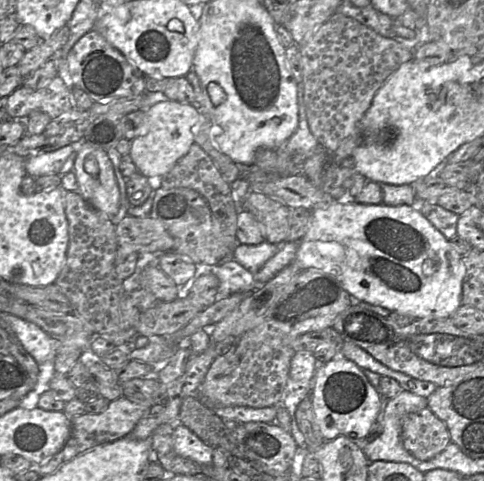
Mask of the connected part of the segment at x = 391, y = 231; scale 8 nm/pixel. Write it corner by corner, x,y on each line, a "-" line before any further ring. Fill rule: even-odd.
336,200
311,210
307,232
292,262
301,271
316,270
335,277
355,301
382,306
416,319
449,318
462,305
465,266
462,256
418,209
410,205
361,204

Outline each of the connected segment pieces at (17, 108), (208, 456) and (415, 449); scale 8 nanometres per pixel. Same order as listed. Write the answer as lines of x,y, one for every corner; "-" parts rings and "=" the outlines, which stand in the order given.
55,77
44,88
31,89
24,85
19,86
7,97
7,118
13,120
26,119
30,113
40,110
48,114
51,119
73,109
74,102
71,89
69,89
60,77
=
181,424
173,430
173,454
204,465
213,463
213,448
=
428,406
404,417
401,440
404,448
421,461
432,459
451,442
447,426

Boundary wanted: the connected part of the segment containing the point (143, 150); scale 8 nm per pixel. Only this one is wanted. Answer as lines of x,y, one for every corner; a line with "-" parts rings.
169,99
155,103
145,111
148,132
131,140
129,155
138,173
146,177
163,176
195,143
195,129
204,115
192,104

